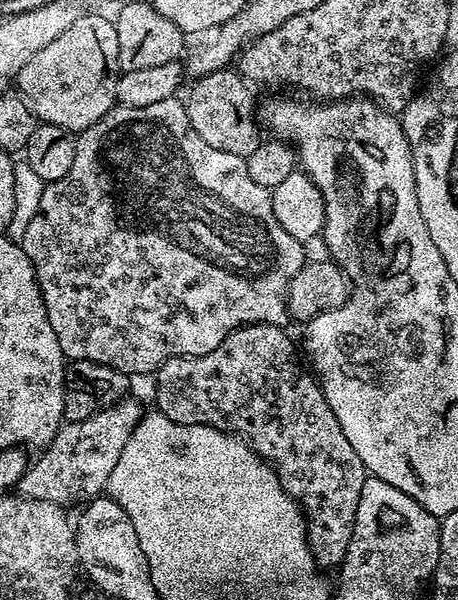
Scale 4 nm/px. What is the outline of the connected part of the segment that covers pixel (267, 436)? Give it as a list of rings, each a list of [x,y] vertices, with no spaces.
[[[249,323],[231,331],[225,341],[209,353],[177,355],[165,361],[153,375],[154,406],[162,415],[169,417],[169,421],[206,423],[250,443],[251,448],[275,468],[279,484],[299,504],[307,524],[307,543],[316,564],[320,568],[335,569],[340,566],[349,548],[361,487],[369,472],[361,457],[357,457],[357,449],[349,445],[349,437],[345,437],[341,421],[333,417],[333,409],[329,409],[329,401],[325,401],[318,378],[305,366],[301,355],[299,360],[295,343],[287,333],[284,328],[271,323]]]

